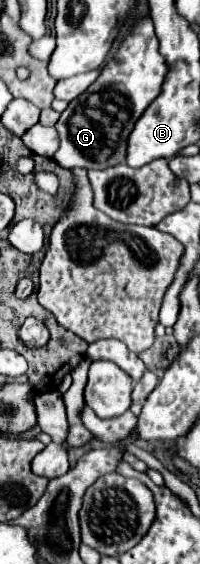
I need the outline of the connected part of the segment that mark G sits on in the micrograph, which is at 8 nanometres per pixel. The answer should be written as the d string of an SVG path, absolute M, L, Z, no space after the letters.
M149 17L135 23L131 35L125 39L121 49L101 69L99 79L69 107L57 121L61 147L55 153L55 161L65 169L109 169L125 163L127 139L137 119L143 115L147 105L159 95L163 77L167 73L165 59L159 55L159 43Z

